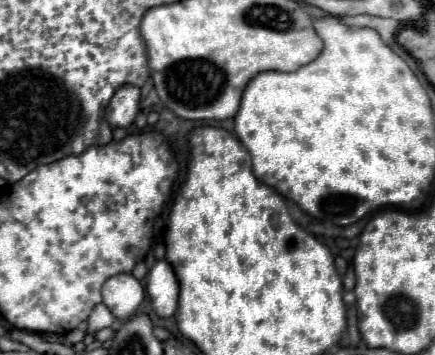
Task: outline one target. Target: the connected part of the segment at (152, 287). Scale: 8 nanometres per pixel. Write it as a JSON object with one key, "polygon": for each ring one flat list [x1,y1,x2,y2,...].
{"polygon":[[158,260,146,276,146,292,154,306,154,312,168,318,178,306,178,280,172,266,166,260]]}

